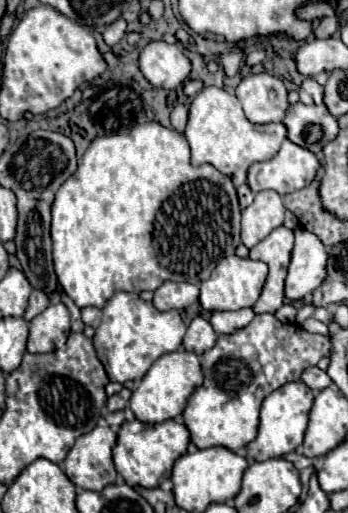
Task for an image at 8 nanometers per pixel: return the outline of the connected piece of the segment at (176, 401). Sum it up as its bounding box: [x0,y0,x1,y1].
[129,350,203,422]

